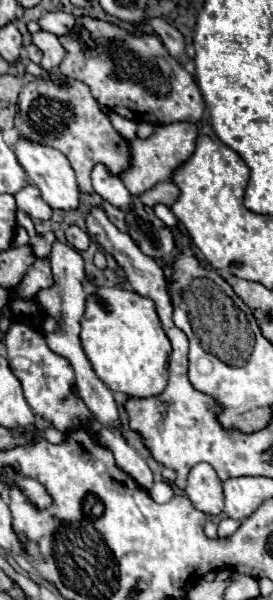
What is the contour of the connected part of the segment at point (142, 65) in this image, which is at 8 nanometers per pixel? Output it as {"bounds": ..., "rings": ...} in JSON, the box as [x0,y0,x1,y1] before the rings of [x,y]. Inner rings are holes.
{"bounds":[58,16,204,126],"rings":[[[78,16],[76,28],[68,36],[58,36],[66,50],[58,66],[62,76],[82,80],[90,86],[98,104],[112,112],[154,126],[172,122],[198,122],[204,112],[204,98],[194,78],[170,56],[162,40],[154,34],[134,34],[118,24],[90,16]]]}

